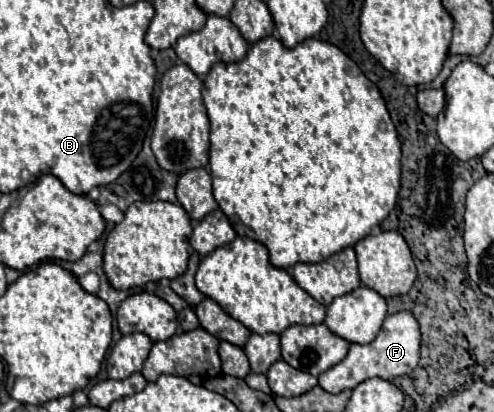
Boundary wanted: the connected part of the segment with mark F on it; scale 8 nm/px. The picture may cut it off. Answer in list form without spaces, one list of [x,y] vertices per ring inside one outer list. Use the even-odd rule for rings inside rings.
[[[400,311],[394,315],[388,315],[382,323],[382,329],[378,333],[378,337],[368,343],[368,345],[350,345],[350,351],[346,355],[344,361],[340,361],[338,365],[330,367],[328,371],[324,371],[318,381],[320,387],[328,393],[340,393],[344,389],[354,389],[356,385],[360,385],[366,379],[372,377],[380,377],[384,381],[392,381],[394,377],[402,377],[402,375],[410,375],[414,371],[414,367],[418,365],[418,355],[420,351],[420,331],[418,331],[418,323],[414,321],[412,313]]]

